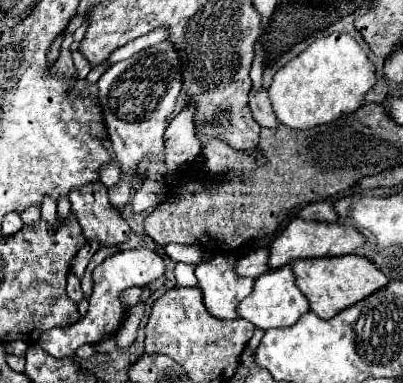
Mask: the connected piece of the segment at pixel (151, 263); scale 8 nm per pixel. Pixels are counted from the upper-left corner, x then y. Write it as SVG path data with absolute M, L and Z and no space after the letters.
M125 249L125 251L115 253L113 257L105 259L101 265L97 265L93 271L93 289L85 317L79 319L77 323L73 323L71 327L45 331L39 339L39 345L49 355L61 359L61 357L73 357L77 347L81 347L85 343L97 345L103 337L113 337L119 331L124 318L121 293L129 287L145 287L145 285L153 283L155 279L159 279L163 273L165 273L163 257L151 249Z

